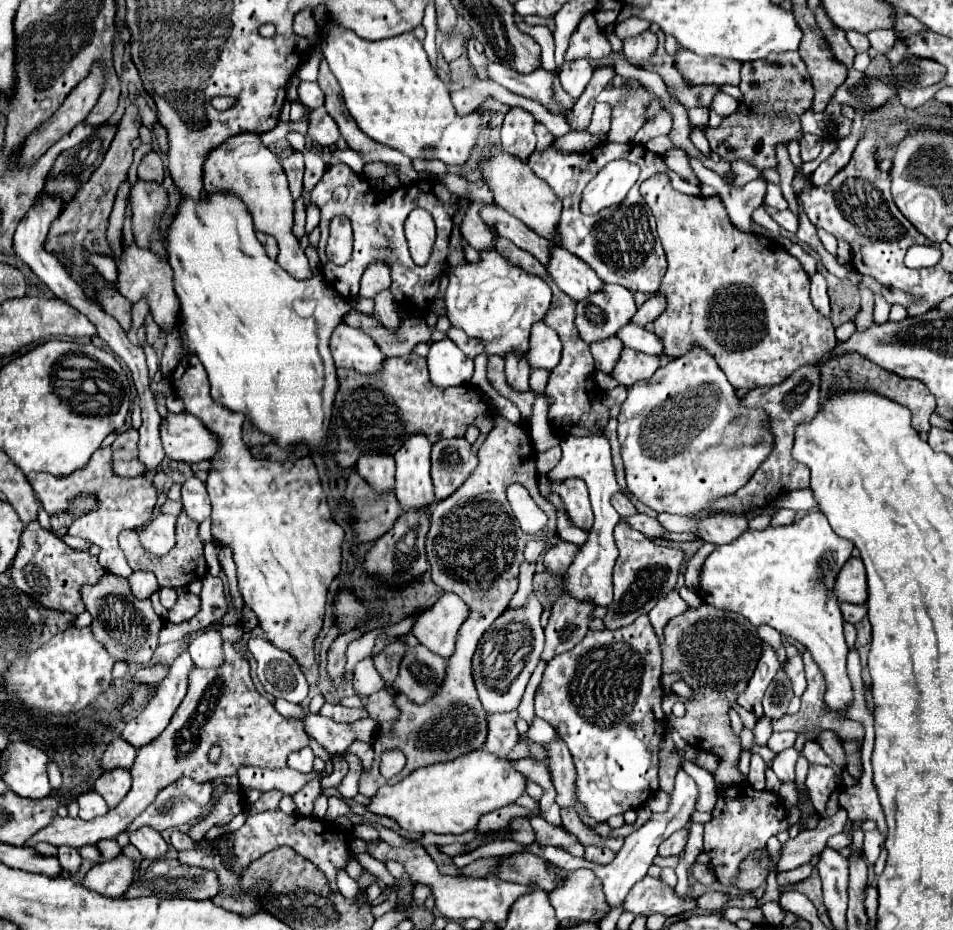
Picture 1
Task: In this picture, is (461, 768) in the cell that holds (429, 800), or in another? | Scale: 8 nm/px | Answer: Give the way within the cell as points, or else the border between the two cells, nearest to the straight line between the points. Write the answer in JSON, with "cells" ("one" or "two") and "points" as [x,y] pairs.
{"cells":"one","points":[[459,796]]}

